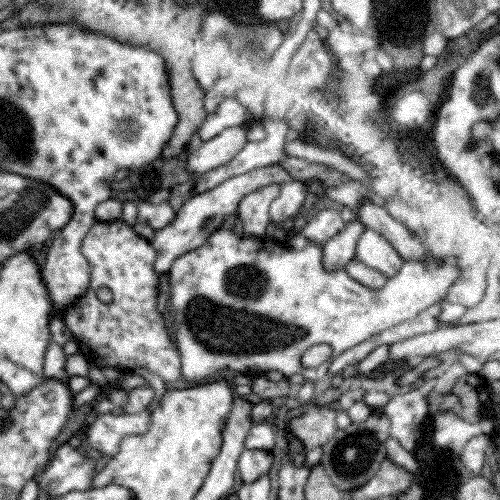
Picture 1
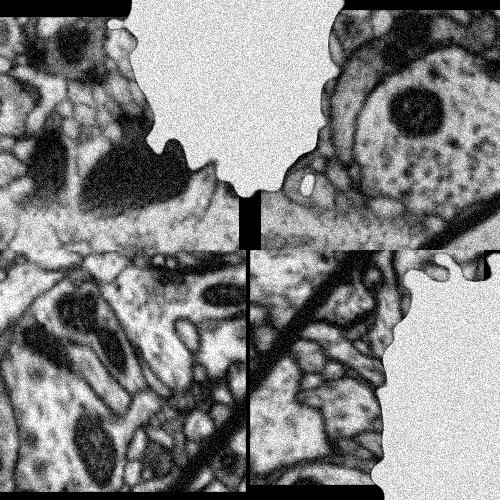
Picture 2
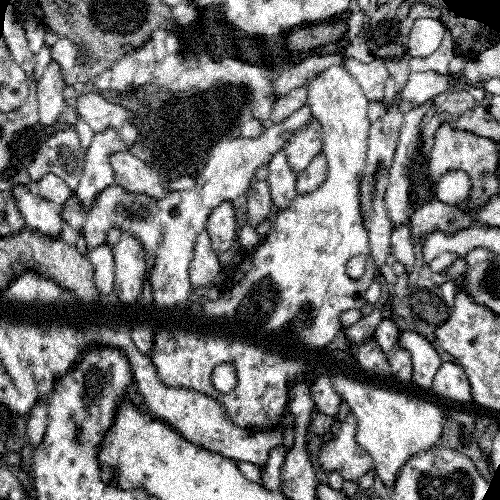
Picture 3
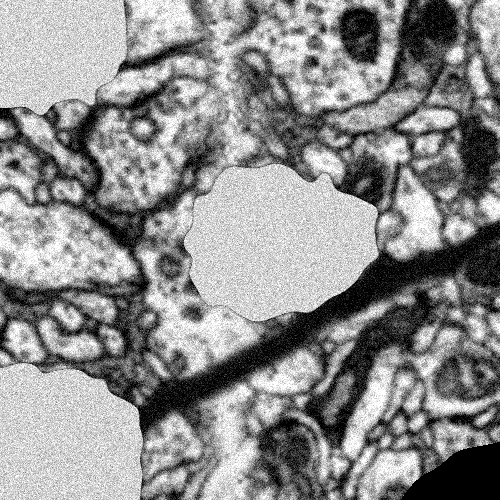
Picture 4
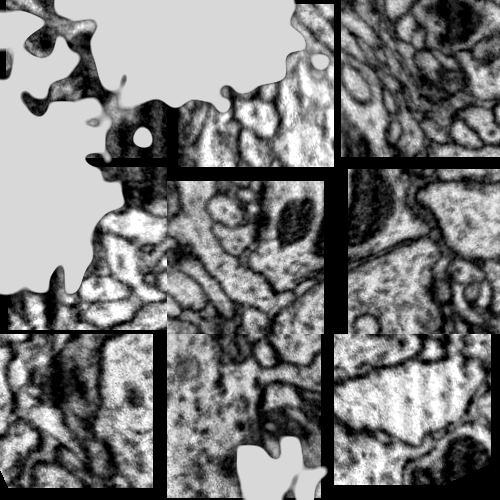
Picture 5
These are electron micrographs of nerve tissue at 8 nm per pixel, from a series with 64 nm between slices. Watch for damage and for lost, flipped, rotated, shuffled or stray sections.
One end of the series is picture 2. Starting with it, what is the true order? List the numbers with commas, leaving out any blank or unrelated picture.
2, 4, 3, 5, 1

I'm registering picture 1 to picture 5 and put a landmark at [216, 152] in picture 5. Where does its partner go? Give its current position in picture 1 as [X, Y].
[336, 187]

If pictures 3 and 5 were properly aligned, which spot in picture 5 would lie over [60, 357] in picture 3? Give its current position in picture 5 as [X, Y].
[238, 435]

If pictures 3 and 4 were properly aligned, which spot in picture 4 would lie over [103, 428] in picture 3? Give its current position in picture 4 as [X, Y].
[189, 3]

